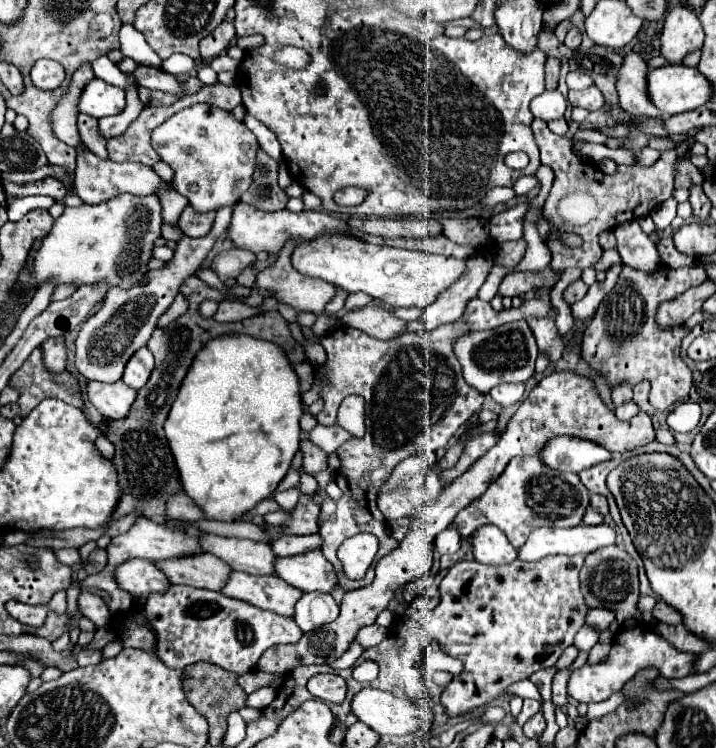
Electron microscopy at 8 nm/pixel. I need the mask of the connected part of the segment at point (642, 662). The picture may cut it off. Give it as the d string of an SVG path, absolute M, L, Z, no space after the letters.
M635 627L631 631L623 629L617 631L617 635L613 637L613 647L609 657L599 663L599 665L583 665L579 669L573 669L567 681L567 693L571 699L579 701L579 703L597 703L597 701L605 701L607 697L611 697L615 691L619 691L637 671L645 669L645 667L657 667L661 671L663 677L667 679L681 679L693 673L693 655L689 653L679 653L675 647L671 647L661 635L657 635L655 631L647 629L647 627Z

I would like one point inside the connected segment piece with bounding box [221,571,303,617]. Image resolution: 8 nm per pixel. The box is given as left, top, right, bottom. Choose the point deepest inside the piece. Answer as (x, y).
(270, 593)

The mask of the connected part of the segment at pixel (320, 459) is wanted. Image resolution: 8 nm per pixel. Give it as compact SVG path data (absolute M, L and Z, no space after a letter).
M307 437L301 439L301 453L303 453L303 469L313 475L327 467L327 453L311 443Z

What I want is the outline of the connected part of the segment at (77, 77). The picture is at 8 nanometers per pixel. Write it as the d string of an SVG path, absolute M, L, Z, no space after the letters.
M89 63L81 65L71 77L67 93L61 97L61 101L57 103L57 107L51 113L51 129L53 129L55 137L59 141L63 141L65 145L73 147L73 149L79 149L79 145L81 145L81 137L79 137L79 131L77 131L79 97L83 93L83 87L91 79L93 79L91 65Z

